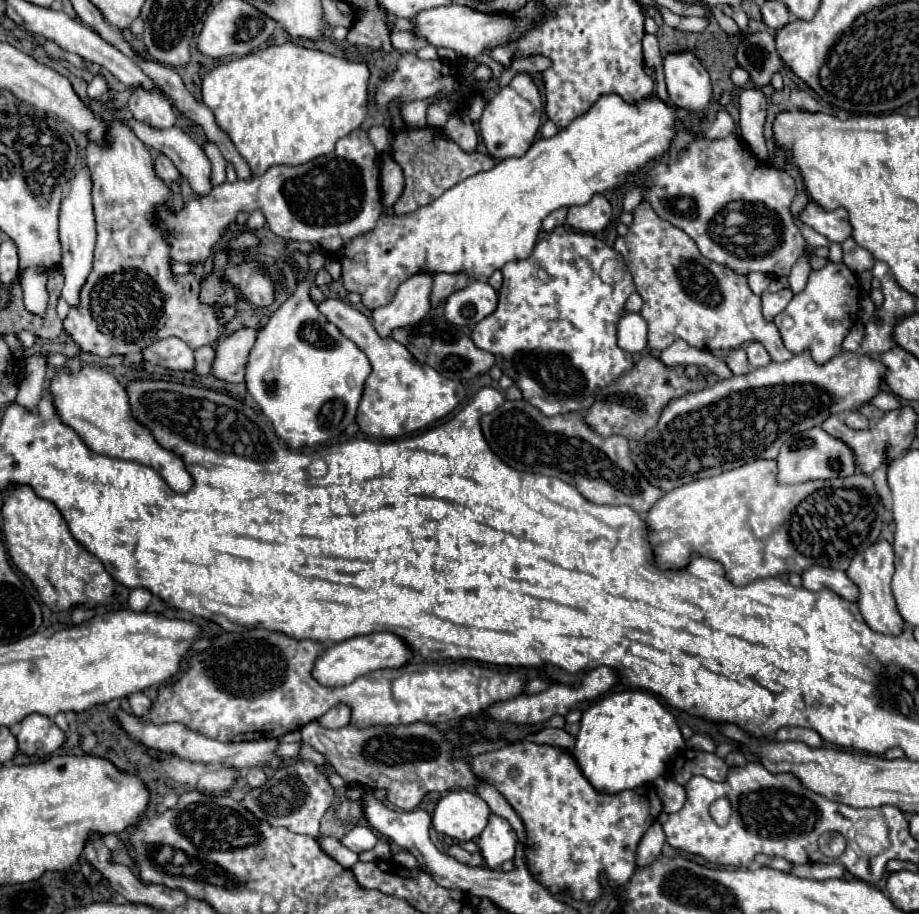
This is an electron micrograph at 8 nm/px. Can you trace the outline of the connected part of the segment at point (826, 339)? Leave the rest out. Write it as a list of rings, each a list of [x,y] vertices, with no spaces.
[[[827,263],[819,271],[811,271],[805,291],[797,293],[791,303],[779,313],[773,323],[777,325],[785,347],[791,353],[801,353],[801,349],[813,349],[817,361],[829,361],[833,353],[841,353],[843,339],[851,331],[859,313],[859,283],[851,269],[843,263]]]

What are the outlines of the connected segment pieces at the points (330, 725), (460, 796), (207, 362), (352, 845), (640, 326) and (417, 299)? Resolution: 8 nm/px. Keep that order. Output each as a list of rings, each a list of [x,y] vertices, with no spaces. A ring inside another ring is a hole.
[[[335,705],[333,709],[329,709],[319,721],[321,725],[325,725],[327,729],[337,729],[337,727],[345,727],[351,719],[351,707],[349,705]]]
[[[461,789],[441,797],[431,819],[437,833],[459,841],[471,841],[485,829],[489,813],[489,805],[475,791]]]
[[[205,345],[205,347],[199,347],[195,349],[195,373],[199,375],[209,375],[209,369],[211,369],[211,363],[213,363],[213,347]]]
[[[355,827],[341,841],[351,851],[363,853],[363,851],[371,851],[377,845],[377,835],[369,827]]]
[[[625,313],[617,325],[619,347],[627,353],[643,353],[647,349],[647,323],[639,313]]]
[[[409,277],[401,283],[395,299],[373,311],[373,327],[381,337],[389,337],[391,331],[419,323],[429,313],[429,289],[431,277]]]

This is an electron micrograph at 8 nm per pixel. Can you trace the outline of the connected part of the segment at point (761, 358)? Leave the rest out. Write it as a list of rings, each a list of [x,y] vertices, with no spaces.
[[[749,343],[749,347],[745,349],[747,351],[747,359],[749,359],[749,365],[755,369],[757,365],[767,365],[771,361],[769,353],[765,353],[765,347],[763,345],[757,345],[757,343]]]

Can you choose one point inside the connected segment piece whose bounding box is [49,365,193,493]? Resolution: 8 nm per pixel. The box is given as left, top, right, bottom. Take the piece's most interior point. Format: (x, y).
(91, 402)

